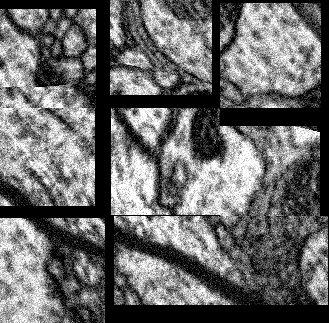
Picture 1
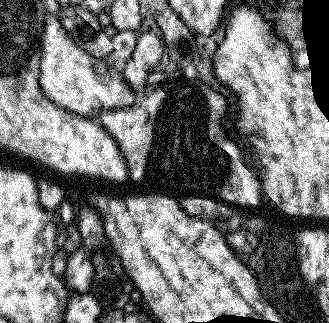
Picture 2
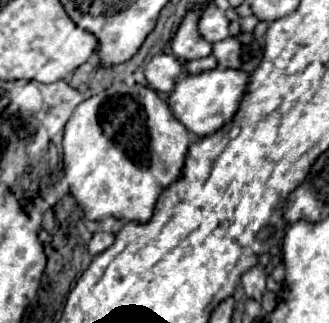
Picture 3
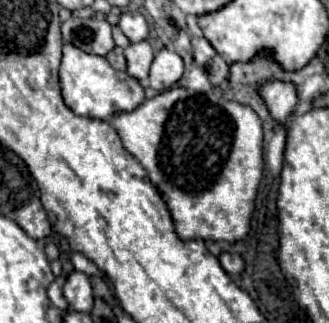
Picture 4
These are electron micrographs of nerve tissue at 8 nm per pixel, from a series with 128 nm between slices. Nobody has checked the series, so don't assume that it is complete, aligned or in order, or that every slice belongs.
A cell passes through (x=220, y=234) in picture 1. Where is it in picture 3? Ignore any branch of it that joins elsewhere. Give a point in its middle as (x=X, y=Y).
(x=101, y=241)

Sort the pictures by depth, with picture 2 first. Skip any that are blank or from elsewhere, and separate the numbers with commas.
2, 4, 3, 1

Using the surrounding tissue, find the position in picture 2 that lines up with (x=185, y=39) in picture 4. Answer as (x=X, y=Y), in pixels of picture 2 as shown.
(x=167, y=21)

